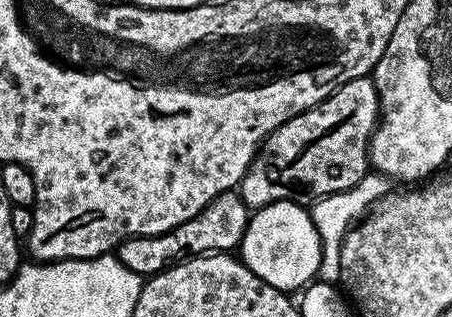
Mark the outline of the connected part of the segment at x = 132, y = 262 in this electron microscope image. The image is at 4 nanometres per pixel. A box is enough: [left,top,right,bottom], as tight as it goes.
[117,192,249,276]

